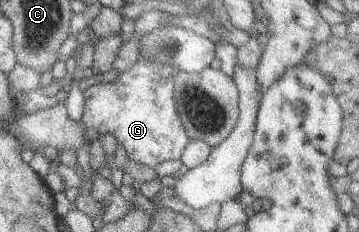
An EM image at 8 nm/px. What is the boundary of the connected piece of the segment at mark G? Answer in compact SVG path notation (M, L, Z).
M139 56L133 65L118 73L113 82L99 82L83 90L83 111L79 122L84 128L96 128L99 136L112 134L116 142L124 148L130 161L154 168L162 161L178 159L184 147L189 143L189 138L186 136L185 128L174 106L172 77L176 71L178 70L170 65L150 62Z

